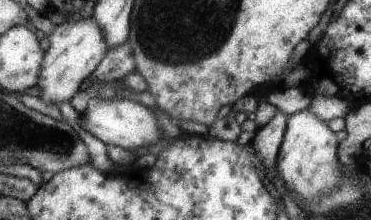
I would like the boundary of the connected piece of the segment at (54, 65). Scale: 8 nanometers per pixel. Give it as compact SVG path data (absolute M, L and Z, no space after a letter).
M79 18L72 22L54 25L55 29L47 36L49 47L44 52L35 86L41 89L43 102L55 104L55 101L69 101L78 91L81 80L92 73L108 50L106 37L100 25L92 18Z

